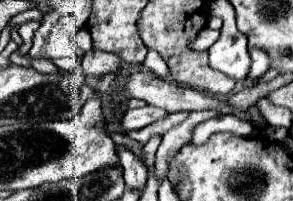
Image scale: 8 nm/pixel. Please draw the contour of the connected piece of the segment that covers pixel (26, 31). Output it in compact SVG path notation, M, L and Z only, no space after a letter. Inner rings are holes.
M30 20L30 22L24 22L24 24L18 26L18 34L24 40L24 44L20 46L20 52L28 52L30 50L30 46L32 46L32 34L34 34L36 28L38 28L38 20Z

